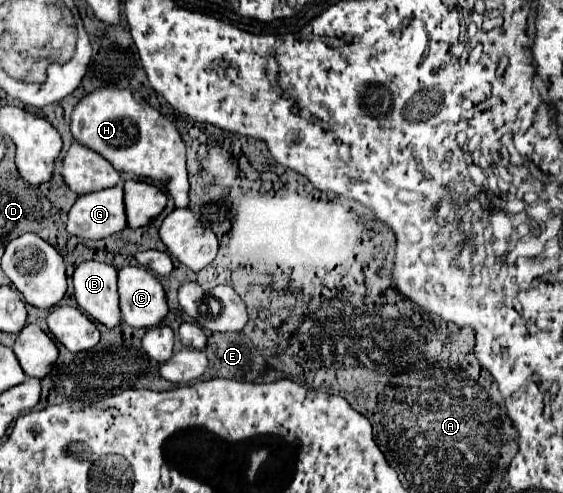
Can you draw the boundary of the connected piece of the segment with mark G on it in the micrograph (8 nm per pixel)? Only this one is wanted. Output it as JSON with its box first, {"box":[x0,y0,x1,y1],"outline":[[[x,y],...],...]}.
{"box":[66,186,126,240],"outline":[[[122,186],[80,196],[68,212],[66,228],[82,240],[102,240],[122,232],[126,228]]]}

